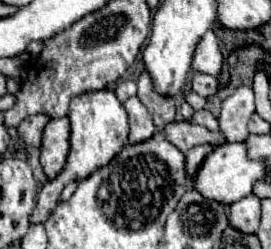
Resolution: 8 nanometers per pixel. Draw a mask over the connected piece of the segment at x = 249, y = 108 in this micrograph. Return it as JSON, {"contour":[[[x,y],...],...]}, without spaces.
{"contour":[[[238,87],[234,95],[230,95],[222,103],[220,113],[220,133],[226,143],[244,141],[250,133],[246,129],[250,115],[254,113],[254,91],[250,87]]]}

